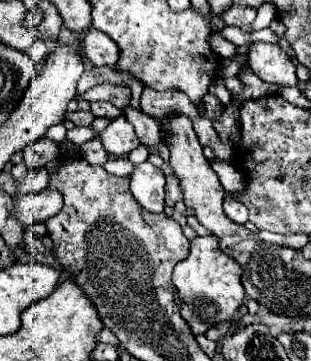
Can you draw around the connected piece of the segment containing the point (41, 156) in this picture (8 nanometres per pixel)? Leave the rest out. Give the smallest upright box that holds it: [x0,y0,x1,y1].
[23,137,59,167]

